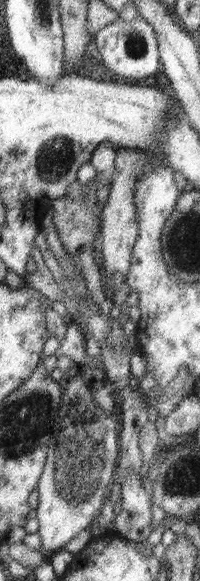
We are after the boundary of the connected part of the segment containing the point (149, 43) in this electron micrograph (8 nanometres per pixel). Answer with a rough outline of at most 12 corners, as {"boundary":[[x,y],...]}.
{"boundary":[[120,17],[96,33],[116,79],[162,69],[155,30]]}

